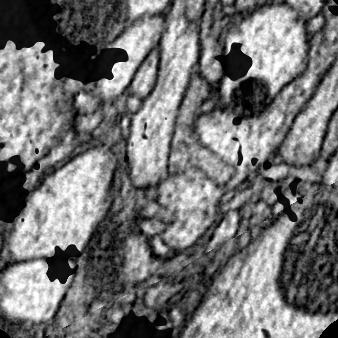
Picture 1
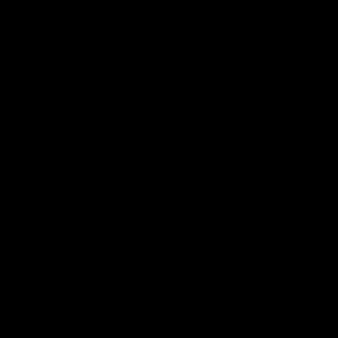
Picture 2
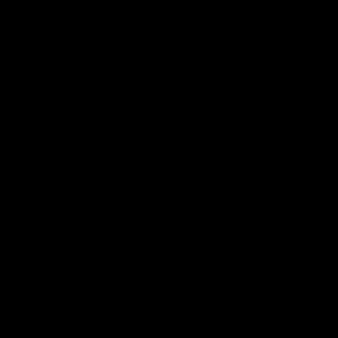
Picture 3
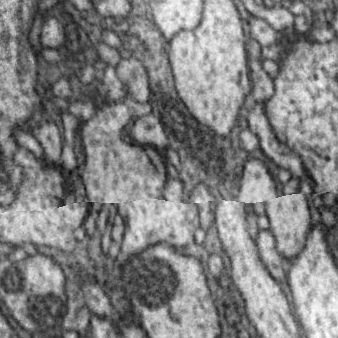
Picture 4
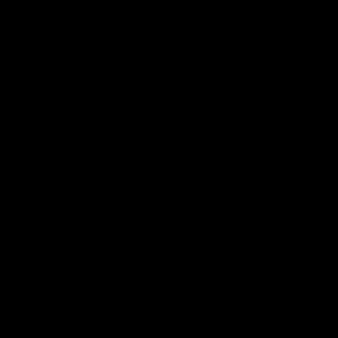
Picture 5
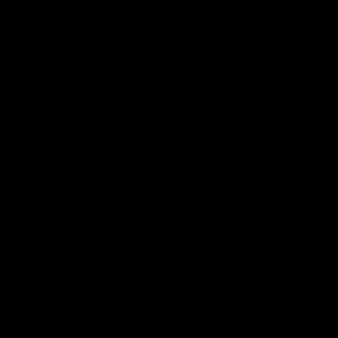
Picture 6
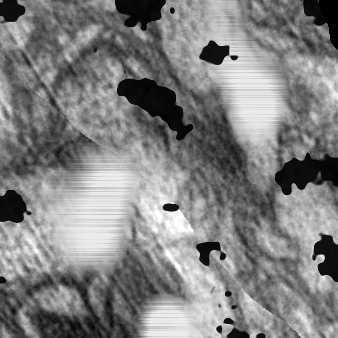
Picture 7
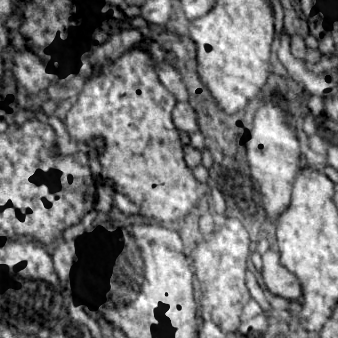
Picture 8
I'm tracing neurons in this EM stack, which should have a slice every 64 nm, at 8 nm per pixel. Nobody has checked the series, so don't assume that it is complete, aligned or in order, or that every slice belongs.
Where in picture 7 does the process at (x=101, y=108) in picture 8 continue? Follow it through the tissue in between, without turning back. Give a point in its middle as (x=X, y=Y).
(x=95, y=109)

